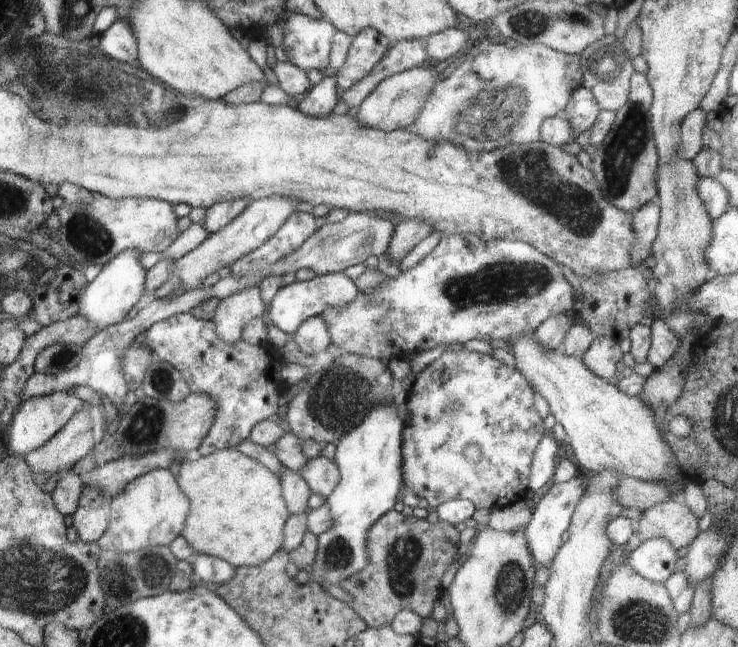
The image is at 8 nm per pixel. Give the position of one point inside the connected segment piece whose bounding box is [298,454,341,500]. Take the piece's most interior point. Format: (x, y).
(322, 475)

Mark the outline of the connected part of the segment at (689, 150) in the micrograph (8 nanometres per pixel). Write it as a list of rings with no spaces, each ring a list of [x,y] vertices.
[[[698,107],[689,112],[681,122],[681,143],[679,155],[693,159],[702,149],[702,130],[711,115]]]

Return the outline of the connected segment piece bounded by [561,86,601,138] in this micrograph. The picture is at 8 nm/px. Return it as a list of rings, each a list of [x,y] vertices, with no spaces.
[[[578,87],[570,97],[561,116],[564,117],[575,130],[575,138],[584,130],[588,130],[596,122],[600,112],[594,95],[586,87]]]

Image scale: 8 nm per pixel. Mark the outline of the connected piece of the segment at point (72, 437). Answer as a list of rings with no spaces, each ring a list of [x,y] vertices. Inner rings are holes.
[[[84,404],[84,409],[80,413],[71,417],[71,420],[47,442],[39,448],[32,449],[24,457],[28,461],[28,466],[36,472],[50,476],[60,472],[65,474],[83,458],[88,458],[91,450],[106,436],[106,417],[103,404]]]

